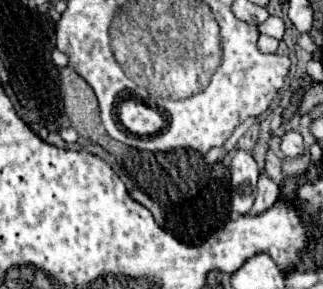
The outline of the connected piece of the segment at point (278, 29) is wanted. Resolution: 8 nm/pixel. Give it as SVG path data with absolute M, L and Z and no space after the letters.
M270 16L266 22L262 22L260 26L260 32L266 34L266 36L272 36L276 40L282 40L284 36L284 22L278 18L278 16Z

